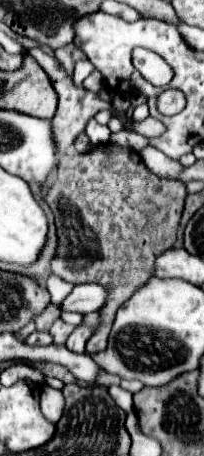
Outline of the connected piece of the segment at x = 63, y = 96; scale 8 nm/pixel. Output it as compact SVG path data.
M39 47L29 49L29 55L31 55L31 57L35 57L35 61L37 61L37 63L39 63L45 71L47 71L47 75L51 77L51 83L53 83L53 87L55 87L57 95L59 95L59 107L57 107L55 117L51 119L53 143L55 143L55 149L57 149L57 155L59 155L59 157L61 157L65 151L69 151L69 147L73 145L75 137L77 137L77 135L85 129L87 121L89 121L95 113L99 113L99 111L107 109L107 111L111 111L111 115L121 117L121 113L117 113L117 111L111 107L111 103L101 101L97 93L91 93L91 91L83 89L83 87L77 87L77 85L71 81L71 77L65 73L65 69L61 67L61 63L59 63L53 55L45 53L45 51L43 51L43 49L39 49Z

